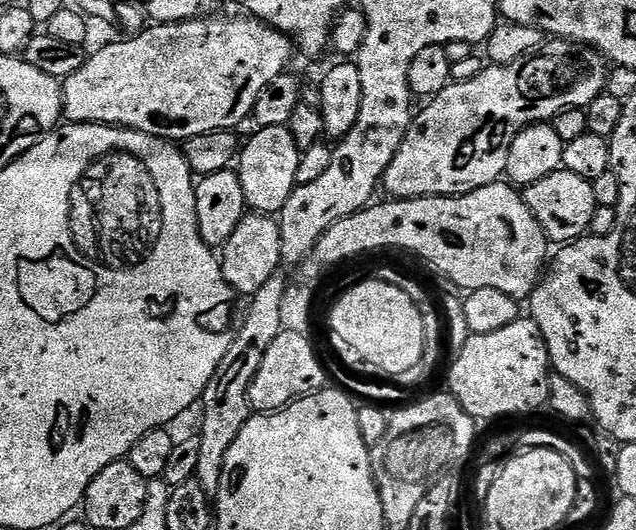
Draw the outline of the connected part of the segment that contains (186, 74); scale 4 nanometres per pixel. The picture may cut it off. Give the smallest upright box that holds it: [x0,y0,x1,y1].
[61,17,295,141]

